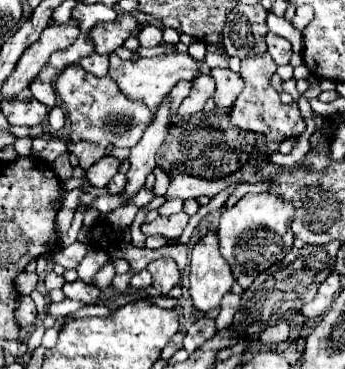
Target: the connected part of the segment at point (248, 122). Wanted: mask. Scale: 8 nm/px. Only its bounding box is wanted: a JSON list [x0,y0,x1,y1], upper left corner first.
[231,54,305,140]

